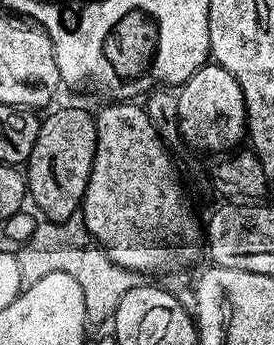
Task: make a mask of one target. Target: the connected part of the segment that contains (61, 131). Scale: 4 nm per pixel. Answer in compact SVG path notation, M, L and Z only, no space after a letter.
M58 108L51 116L43 115L38 125L36 146L32 146L32 154L24 165L26 187L29 199L43 212L45 219L50 222L71 219L81 209L82 200L86 197L86 187L94 165L94 151L98 125L95 117L90 116L82 108Z

